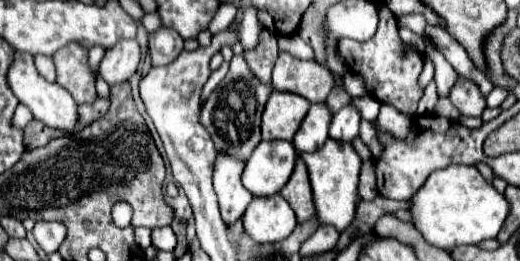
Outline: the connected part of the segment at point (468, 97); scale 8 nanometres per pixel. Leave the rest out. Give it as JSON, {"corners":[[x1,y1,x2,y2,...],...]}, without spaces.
{"corners":[[459,78,459,82,455,82,449,100,463,116,481,116,487,108,485,96,473,82,467,82,465,78]]}

